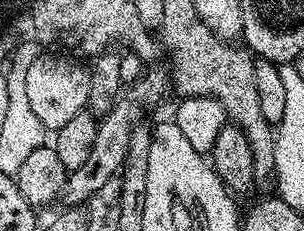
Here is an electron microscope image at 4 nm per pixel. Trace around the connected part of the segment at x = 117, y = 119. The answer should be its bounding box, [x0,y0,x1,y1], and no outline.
[62,70,169,207]

